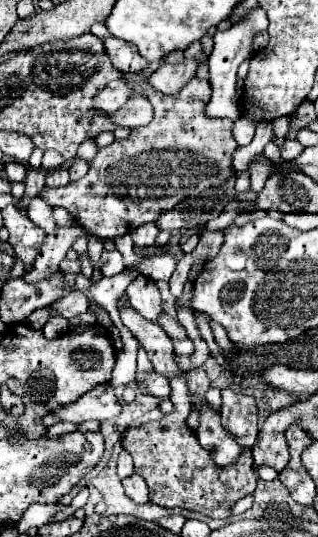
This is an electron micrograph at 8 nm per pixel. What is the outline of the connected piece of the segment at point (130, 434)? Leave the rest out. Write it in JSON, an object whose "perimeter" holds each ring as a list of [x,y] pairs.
{"perimeter":[[[186,283],[182,297],[178,299],[178,315],[180,323],[186,329],[190,341],[194,343],[192,355],[174,355],[174,363],[178,365],[178,377],[168,379],[172,391],[176,391],[176,409],[170,415],[164,415],[158,421],[150,421],[140,427],[130,427],[122,435],[122,447],[132,455],[134,469],[144,477],[148,485],[150,501],[156,505],[178,505],[190,511],[198,511],[212,519],[224,519],[230,515],[232,503],[250,495],[256,489],[256,475],[252,469],[252,453],[250,449],[242,449],[236,463],[228,467],[218,467],[210,453],[198,445],[196,433],[186,425],[186,417],[190,413],[190,399],[186,379],[192,369],[202,367],[202,363],[210,357],[210,349],[200,335],[196,319],[190,309],[190,291],[192,283]]]}

